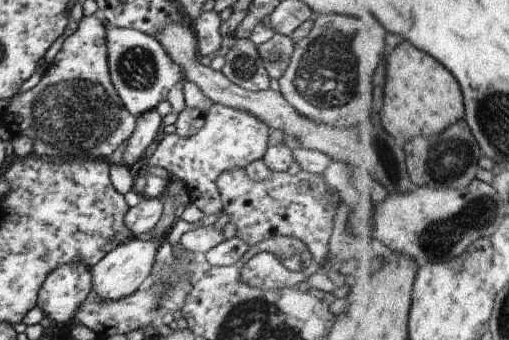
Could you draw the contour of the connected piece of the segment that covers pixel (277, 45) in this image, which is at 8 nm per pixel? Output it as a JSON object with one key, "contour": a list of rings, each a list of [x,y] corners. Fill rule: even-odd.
{"contour":[[[275,33],[273,37],[262,44],[255,46],[257,54],[267,70],[270,78],[279,80],[287,70],[290,58],[293,54],[294,41],[287,36]]]}

